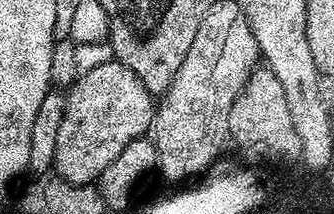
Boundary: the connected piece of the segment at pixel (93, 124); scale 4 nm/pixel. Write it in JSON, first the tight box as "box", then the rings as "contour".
{"box":[53,59,155,185],"contour":[[[116,59],[105,62],[102,66],[92,67],[78,77],[73,90],[68,90],[65,98],[65,114],[59,123],[59,139],[55,139],[53,169],[62,181],[70,181],[72,185],[92,185],[108,165],[119,159],[127,143],[140,141],[150,132],[155,116],[155,97],[147,91],[135,71],[131,71]]]}

